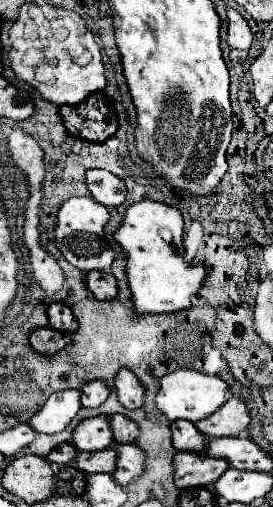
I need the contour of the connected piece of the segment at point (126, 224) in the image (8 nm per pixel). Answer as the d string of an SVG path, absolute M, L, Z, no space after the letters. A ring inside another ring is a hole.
M141 200L125 210L121 226L113 232L113 240L125 258L125 276L135 314L163 314L191 308L191 296L203 286L205 268L201 264L187 264L183 256L175 254L175 244L183 242L181 234L183 218L175 206Z

